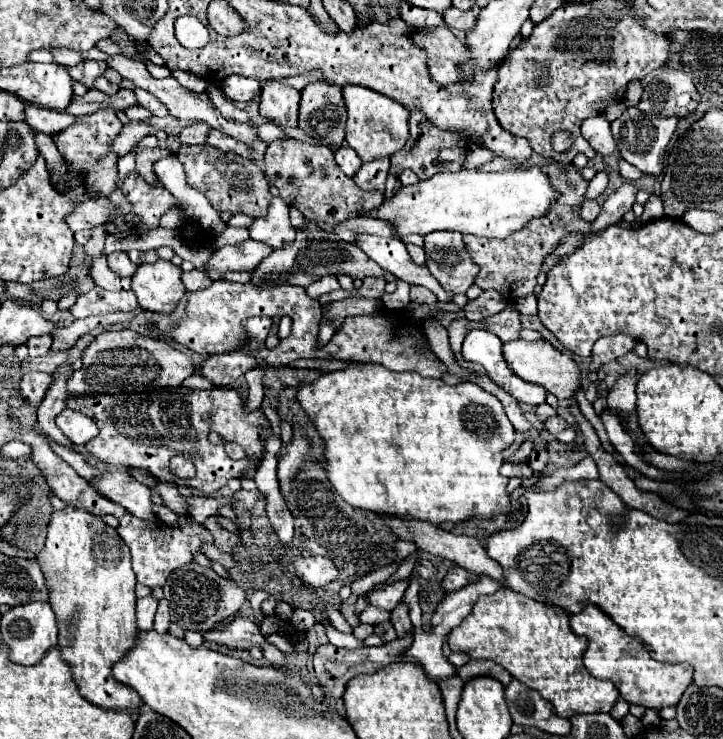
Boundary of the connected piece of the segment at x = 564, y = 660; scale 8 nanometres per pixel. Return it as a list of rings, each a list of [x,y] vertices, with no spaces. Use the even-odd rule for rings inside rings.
[[[500,588],[496,594],[480,596],[474,604],[472,612],[448,634],[448,646],[452,652],[466,652],[472,660],[494,660],[504,666],[516,680],[538,690],[542,698],[552,702],[556,714],[562,718],[570,718],[574,714],[594,714],[594,712],[610,712],[618,700],[618,690],[612,682],[594,678],[582,664],[582,654],[588,648],[588,640],[584,636],[576,636],[570,630],[570,614],[564,608],[542,604],[538,600],[530,600],[524,594],[518,594],[508,588]]]

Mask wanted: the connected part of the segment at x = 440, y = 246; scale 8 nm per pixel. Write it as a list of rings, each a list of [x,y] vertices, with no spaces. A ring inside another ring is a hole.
[[[432,232],[424,236],[426,266],[446,292],[464,294],[478,274],[478,266],[470,260],[462,234]]]

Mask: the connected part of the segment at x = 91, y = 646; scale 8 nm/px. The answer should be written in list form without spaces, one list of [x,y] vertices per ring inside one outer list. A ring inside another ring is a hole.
[[[68,506],[64,512],[54,512],[48,520],[48,536],[42,552],[38,554],[38,564],[46,578],[50,606],[58,622],[58,646],[62,650],[62,660],[70,666],[72,678],[78,686],[78,692],[92,704],[106,710],[128,712],[132,718],[138,718],[140,706],[144,704],[132,688],[118,682],[112,676],[112,664],[122,660],[138,640],[136,628],[136,576],[130,564],[130,550],[118,536],[116,528],[106,526],[98,516],[90,516],[78,508]]]

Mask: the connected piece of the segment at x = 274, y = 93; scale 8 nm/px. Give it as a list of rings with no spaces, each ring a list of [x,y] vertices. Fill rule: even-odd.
[[[270,82],[260,94],[258,112],[262,118],[280,126],[298,126],[300,92],[280,82]]]

